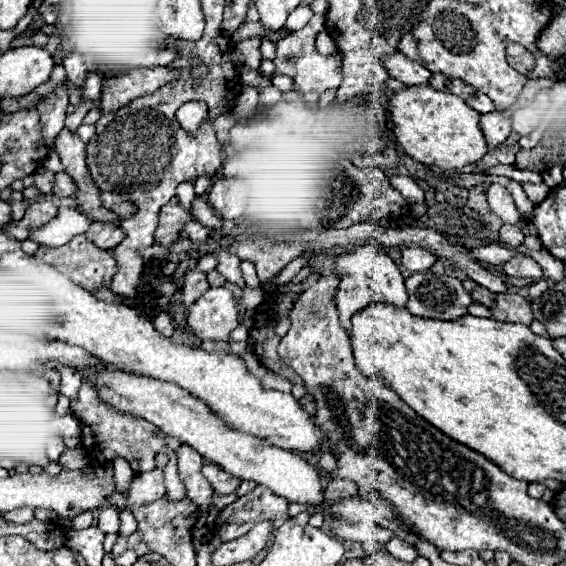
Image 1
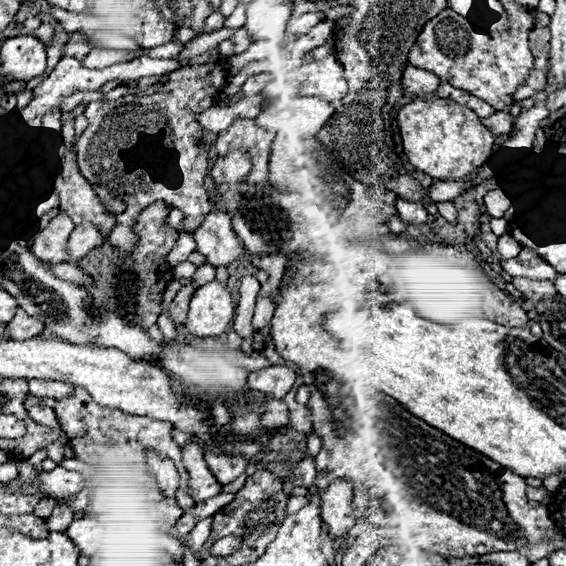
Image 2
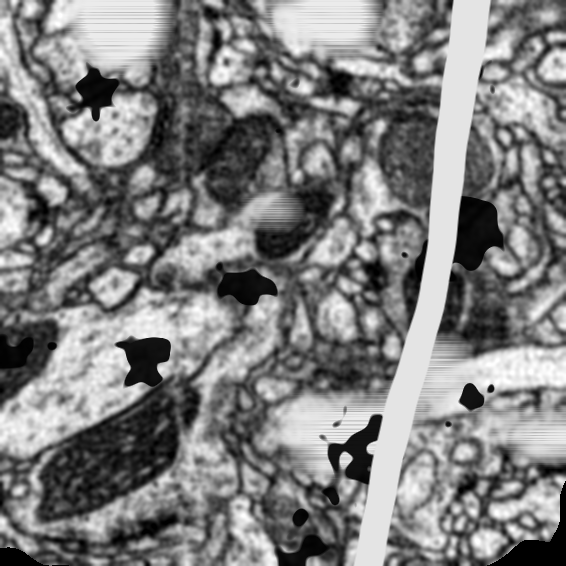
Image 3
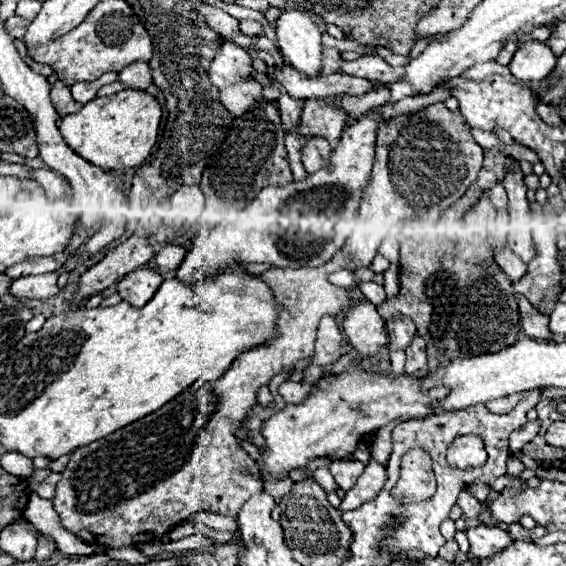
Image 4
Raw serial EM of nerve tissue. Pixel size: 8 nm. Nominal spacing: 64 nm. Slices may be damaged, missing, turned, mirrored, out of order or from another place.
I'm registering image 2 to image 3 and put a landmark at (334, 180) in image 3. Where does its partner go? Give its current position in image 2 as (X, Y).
(217, 174)

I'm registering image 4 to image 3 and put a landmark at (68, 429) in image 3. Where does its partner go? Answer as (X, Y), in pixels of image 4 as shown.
(94, 432)

